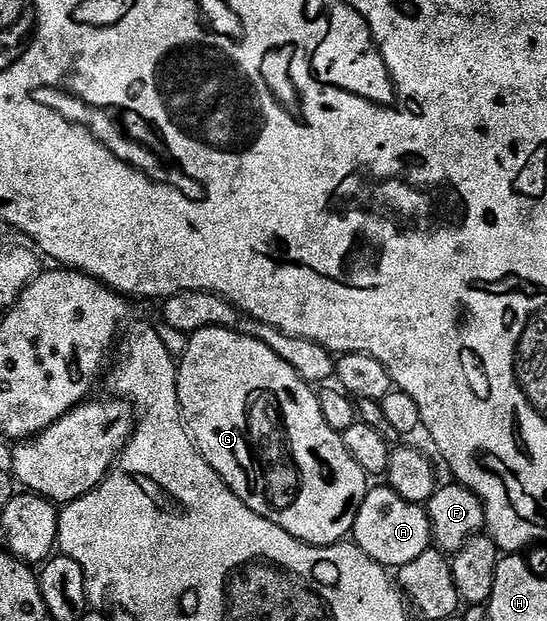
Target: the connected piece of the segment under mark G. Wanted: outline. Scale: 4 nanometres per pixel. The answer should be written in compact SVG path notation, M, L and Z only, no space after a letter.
M207 327L187 338L188 348L176 368L180 413L192 442L214 473L258 517L274 521L290 537L312 547L345 542L370 489L370 476L350 457L343 434L326 425L319 394L274 349L242 333Z

